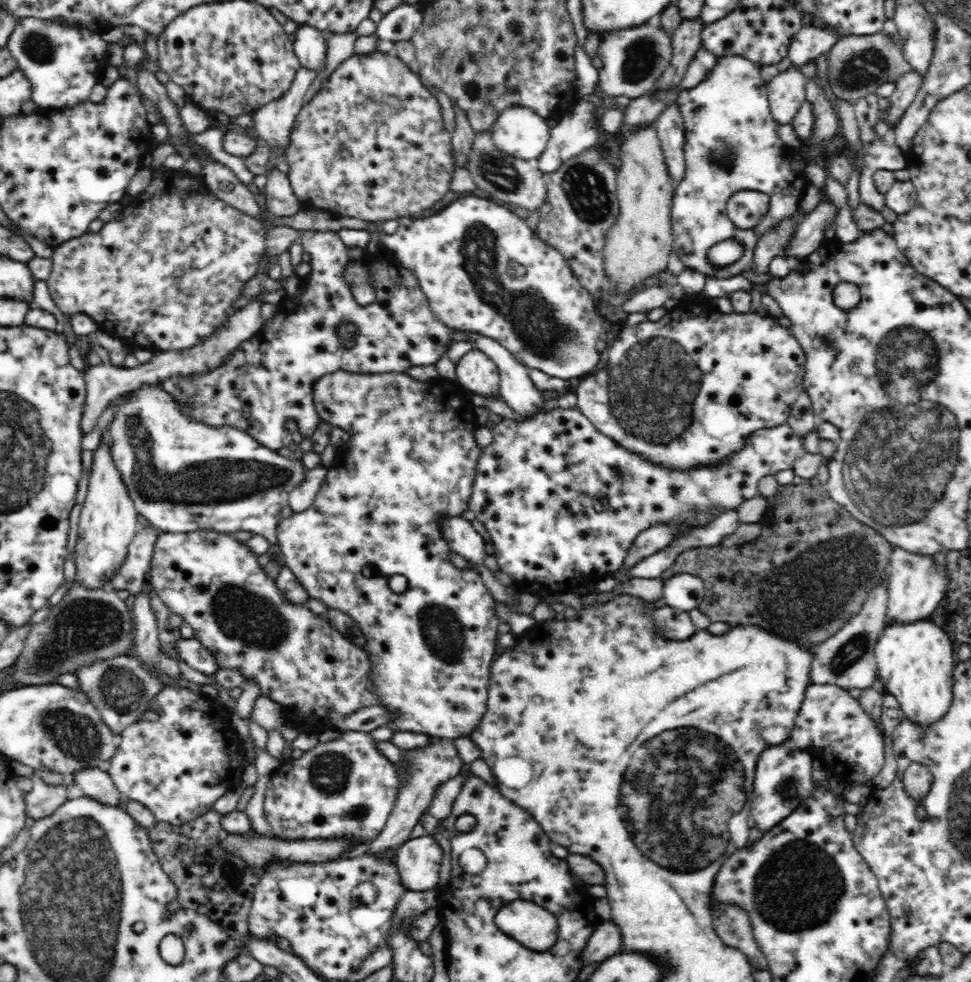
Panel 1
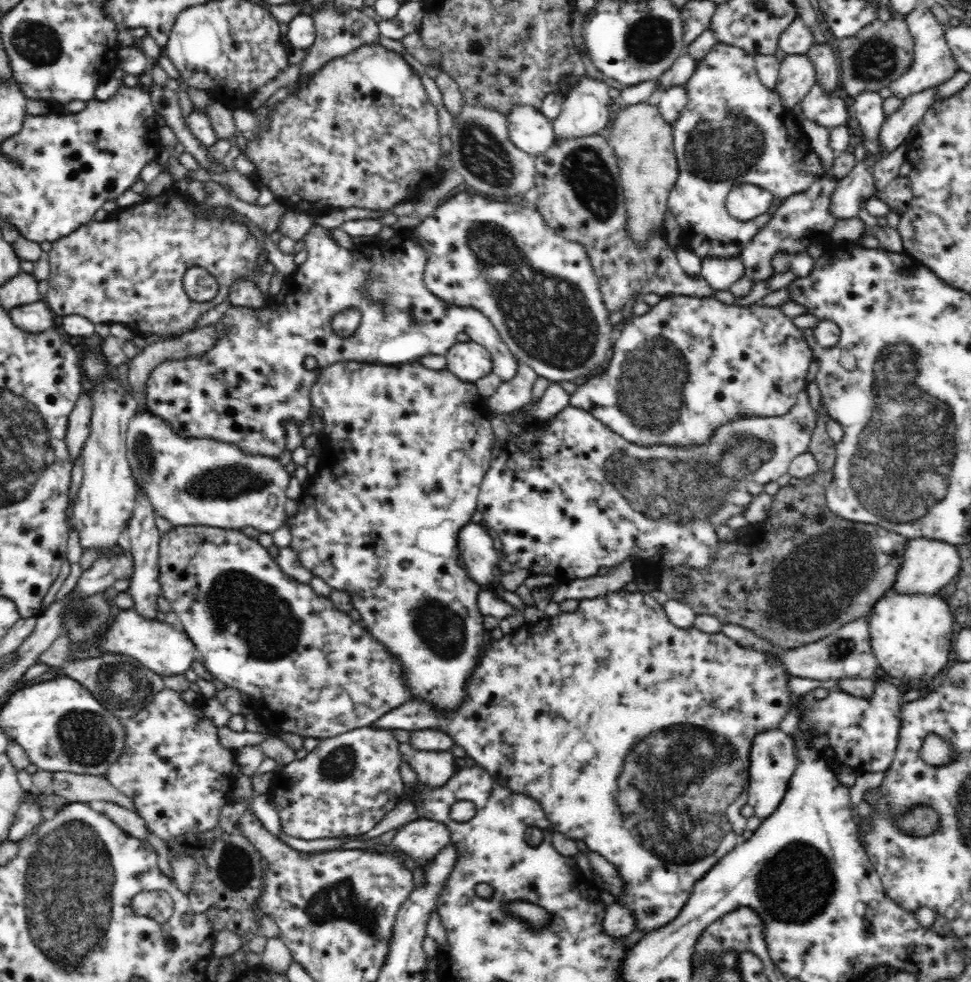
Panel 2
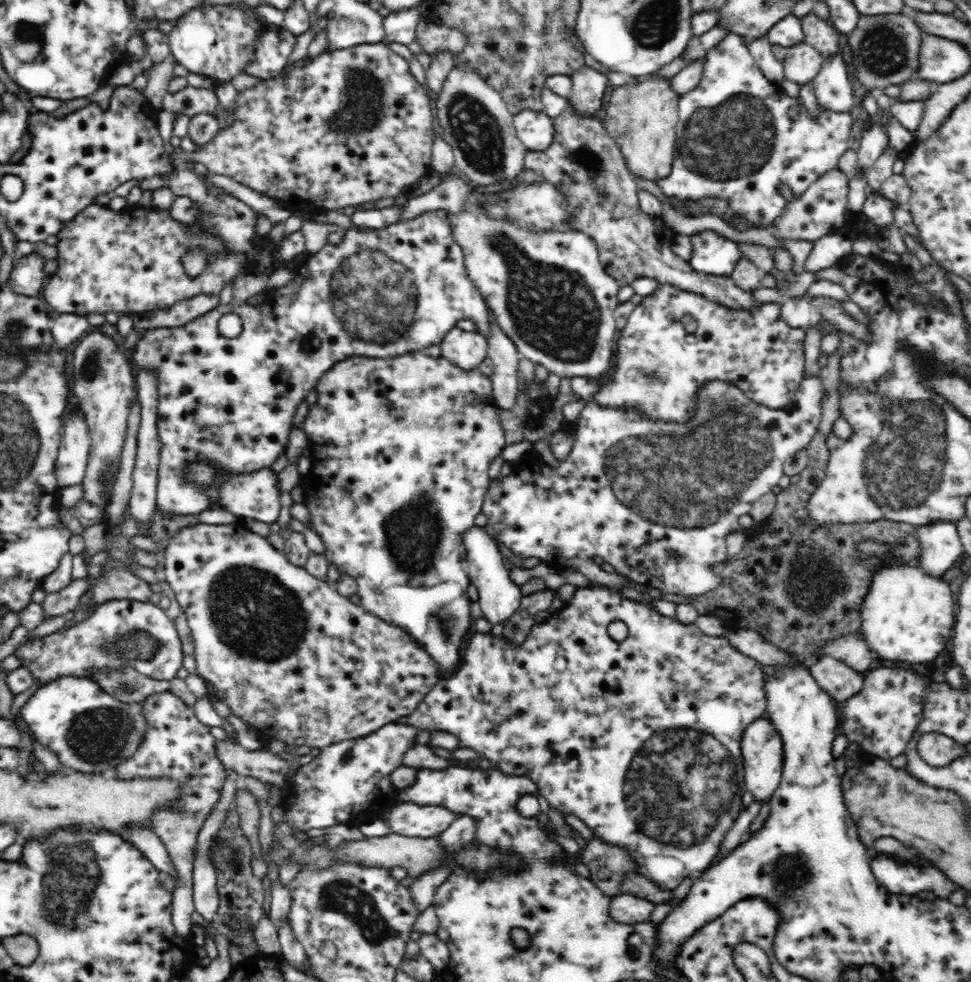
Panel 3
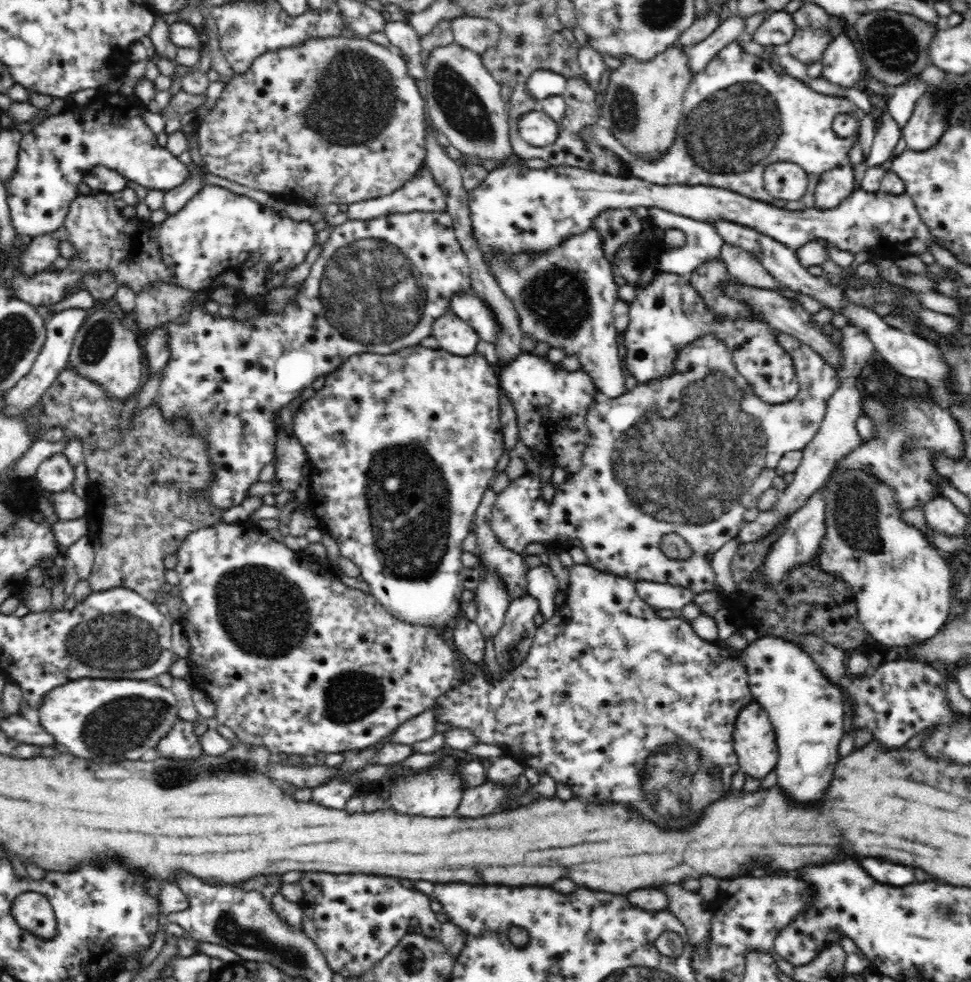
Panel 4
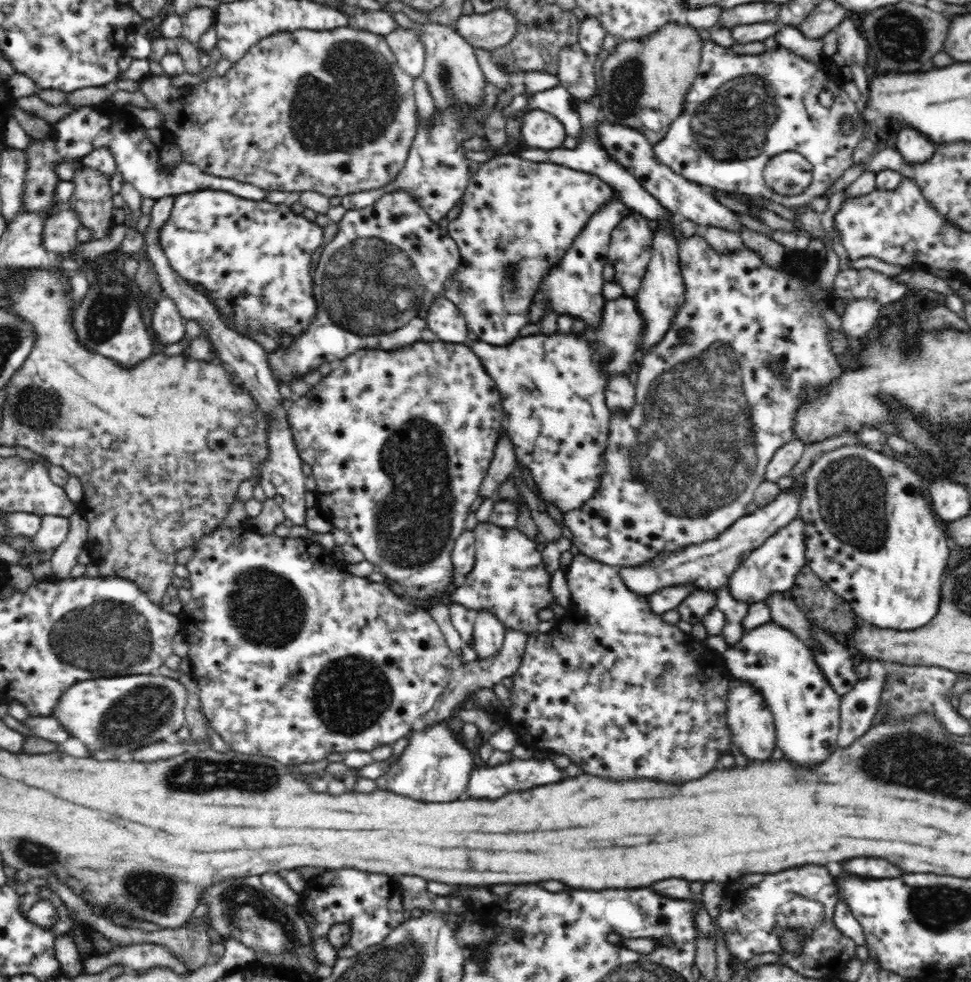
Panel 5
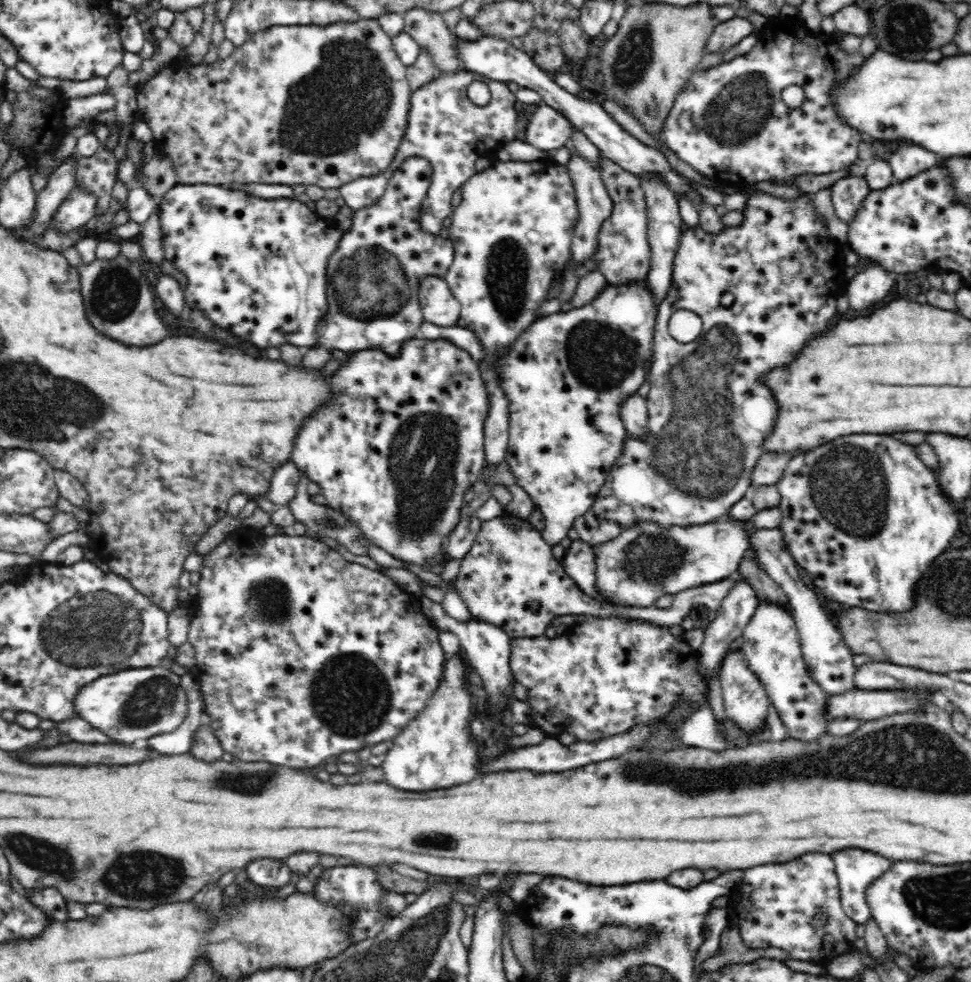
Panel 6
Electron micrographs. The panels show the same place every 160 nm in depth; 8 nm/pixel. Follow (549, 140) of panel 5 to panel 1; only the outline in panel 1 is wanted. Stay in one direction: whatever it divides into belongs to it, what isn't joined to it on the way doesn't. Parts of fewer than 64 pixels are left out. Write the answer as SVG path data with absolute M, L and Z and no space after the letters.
M516 106L502 112L491 126L492 143L506 155L522 160L537 159L546 150L548 120L531 109Z

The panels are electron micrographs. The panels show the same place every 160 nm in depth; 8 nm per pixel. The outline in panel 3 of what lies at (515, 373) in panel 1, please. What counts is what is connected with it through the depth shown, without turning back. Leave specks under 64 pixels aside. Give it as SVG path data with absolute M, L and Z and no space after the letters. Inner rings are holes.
M438 210L426 212L408 221L399 221L382 229L368 228L367 231L358 231L351 225L340 244L326 244L322 250L308 256L304 263L296 265L293 268L295 275L292 280L283 287L275 288L272 291L267 290L259 305L249 305L246 302L220 304L214 310L209 310L206 314L190 320L184 326L154 328L144 331L145 335L137 341L132 358L140 370L153 370L157 380L157 427L162 443L158 468L157 508L168 513L196 515L199 515L203 510L216 508L215 502L218 500L219 486L217 484L214 486L195 486L193 482L187 482L185 474L190 463L206 461L220 473L220 477L242 476L244 473L253 473L255 470L272 466L272 463L280 458L281 454L285 454L288 434L293 426L292 418L296 414L298 404L306 399L306 394L315 388L320 378L328 370L337 362L348 359L352 354L367 358L397 358L400 355L425 350L428 346L438 346L444 340L444 336L448 334L448 330L457 326L462 318L471 320L474 323L475 331L484 338L488 338L488 334L490 334L488 306L475 284L468 278L461 246L454 240L449 222L448 212ZM228 313L238 314L242 318L242 332L236 338L226 338L218 330L220 317Z

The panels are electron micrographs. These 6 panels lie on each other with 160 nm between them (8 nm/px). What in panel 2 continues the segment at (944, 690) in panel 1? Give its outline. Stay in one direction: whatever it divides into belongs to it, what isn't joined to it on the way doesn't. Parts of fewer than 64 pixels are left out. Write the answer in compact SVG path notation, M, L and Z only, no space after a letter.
M898 591L874 602L870 620L870 642L880 668L900 680L905 692L926 686L948 664L954 616L948 603L934 595L900 595Z

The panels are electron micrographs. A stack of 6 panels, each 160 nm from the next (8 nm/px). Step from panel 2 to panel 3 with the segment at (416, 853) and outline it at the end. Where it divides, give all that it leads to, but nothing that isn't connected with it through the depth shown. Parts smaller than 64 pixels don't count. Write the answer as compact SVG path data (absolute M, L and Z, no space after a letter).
M399 799L387 811L387 822L392 832L402 837L438 837L456 818L456 814L445 806L418 806Z

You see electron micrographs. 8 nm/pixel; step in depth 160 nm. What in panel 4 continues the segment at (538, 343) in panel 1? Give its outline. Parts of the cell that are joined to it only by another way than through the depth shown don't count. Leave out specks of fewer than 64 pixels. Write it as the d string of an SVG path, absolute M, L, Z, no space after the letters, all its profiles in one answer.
M590 228L544 253L495 254L489 264L491 275L514 302L524 337L544 342L548 348L562 348L566 356L576 355L580 368L593 378L603 398L626 394L613 321L619 286L605 257L601 234Z

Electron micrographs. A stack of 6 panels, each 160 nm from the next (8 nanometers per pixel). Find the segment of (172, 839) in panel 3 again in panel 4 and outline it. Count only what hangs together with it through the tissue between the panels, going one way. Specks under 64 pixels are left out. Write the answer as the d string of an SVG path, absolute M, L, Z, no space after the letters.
M177 718L173 727L158 741L155 746L159 758L177 758L190 760L204 756L200 737L194 734L194 723Z

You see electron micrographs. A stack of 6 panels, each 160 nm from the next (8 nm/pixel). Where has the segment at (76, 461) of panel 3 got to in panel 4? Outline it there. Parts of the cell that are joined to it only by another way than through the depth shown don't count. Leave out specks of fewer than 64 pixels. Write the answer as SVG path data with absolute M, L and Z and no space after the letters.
M58 453L40 463L34 478L47 492L70 491L75 478L74 466L63 453Z

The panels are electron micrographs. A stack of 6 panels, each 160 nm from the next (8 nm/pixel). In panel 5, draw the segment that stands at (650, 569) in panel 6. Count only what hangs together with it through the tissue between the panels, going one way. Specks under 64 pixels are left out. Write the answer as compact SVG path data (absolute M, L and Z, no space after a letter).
M798 487L781 490L770 504L738 518L714 540L706 540L702 544L688 544L682 550L676 550L676 553L661 552L658 557L653 559L652 563L642 567L618 567L619 576L629 590L646 598L658 590L672 586L694 586L702 591L716 592L728 584L730 576L734 574L736 568L752 550L762 546L767 538L774 536L778 530L788 526L792 520L798 517L800 500L802 497L800 497Z

